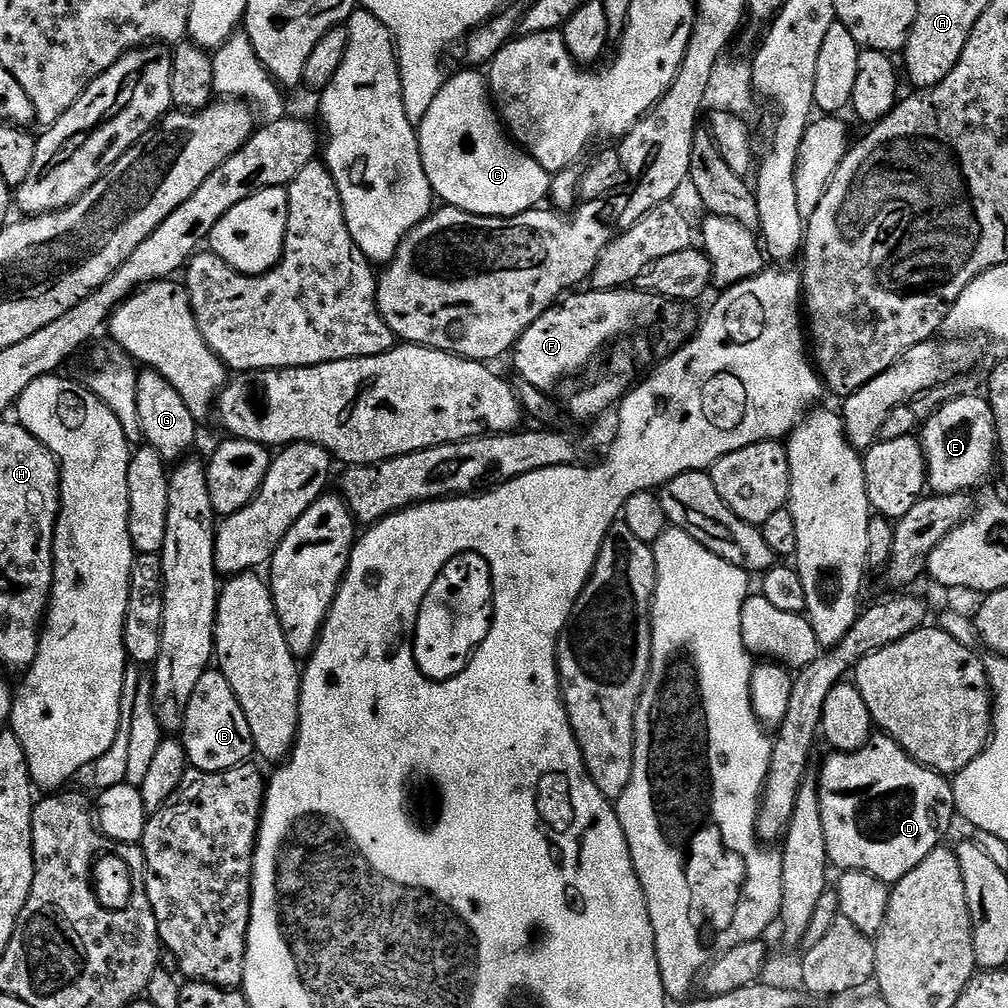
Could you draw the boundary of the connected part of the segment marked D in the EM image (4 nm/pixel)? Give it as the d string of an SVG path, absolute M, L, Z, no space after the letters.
M876 734L873 735L871 741L864 745L864 747L859 748L857 752L850 752L847 754L832 754L832 757L829 758L828 761L824 764L824 769L821 770L820 776L818 775L818 783L819 783L819 793L820 793L820 808L821 808L821 818L822 818L822 829L825 831L825 846L828 851L828 858L831 864L831 867L836 870L843 870L846 872L869 872L870 874L874 874L874 878L878 878L881 882L886 885L894 886L897 884L903 876L906 874L910 874L910 870L914 870L918 865L921 864L922 861L925 860L927 856L929 856L935 848L941 847L942 841L940 840L944 836L944 831L947 830L948 827L952 824L952 816L954 820L954 813L956 812L956 803L954 802L954 794L952 793L952 785L950 783L949 777L947 775L934 772L931 768L925 768L924 765L919 764L917 760L913 760L911 756L908 755L907 752L904 751L903 748L900 747L899 744L896 743L895 740L892 739L891 736L887 734Z

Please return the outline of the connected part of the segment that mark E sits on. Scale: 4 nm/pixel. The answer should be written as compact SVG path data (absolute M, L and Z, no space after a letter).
M983 395L949 399L923 421L918 439L924 449L927 487L941 496L971 493L997 467L996 423Z

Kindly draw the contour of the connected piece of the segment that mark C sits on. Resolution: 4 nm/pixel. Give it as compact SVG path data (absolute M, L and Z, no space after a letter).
M464 70L457 76L449 75L438 90L430 110L418 125L420 153L430 186L445 205L461 208L475 216L517 216L532 208L539 208L549 199L552 176L529 152L506 135L506 129L493 105L487 79L479 71Z

